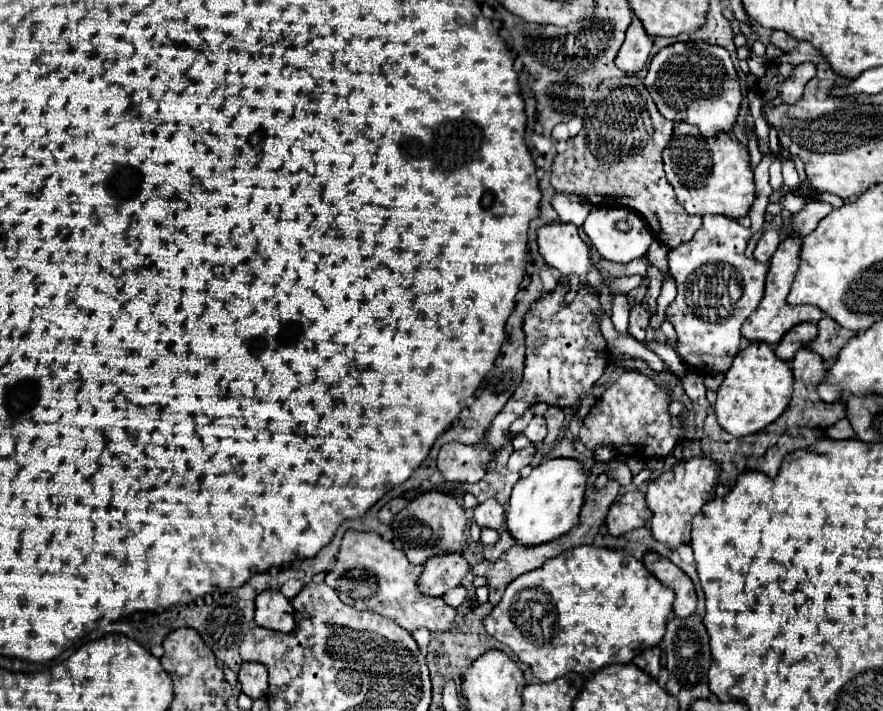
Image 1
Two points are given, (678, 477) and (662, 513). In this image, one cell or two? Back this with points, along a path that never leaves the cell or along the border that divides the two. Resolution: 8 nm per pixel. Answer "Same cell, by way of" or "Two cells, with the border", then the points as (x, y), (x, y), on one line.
Same cell, by way of (669, 496)

